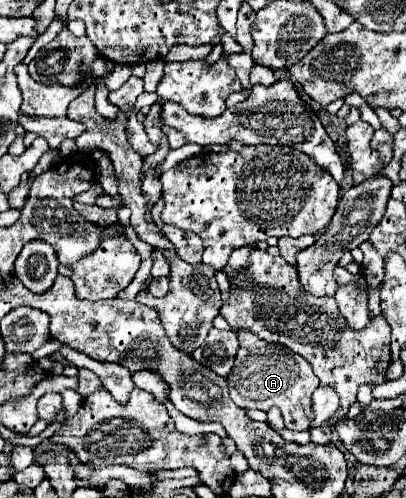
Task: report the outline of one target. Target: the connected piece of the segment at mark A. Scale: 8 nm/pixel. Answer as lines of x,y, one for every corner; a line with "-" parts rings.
238,330
240,350
234,360
234,368
228,374
230,398
244,410
258,408
268,412
270,408
280,408
284,416
284,426
290,430
308,430
314,412
312,412
312,392
318,388
318,376
312,372
312,366
292,350
280,344
270,344
260,340
250,330

